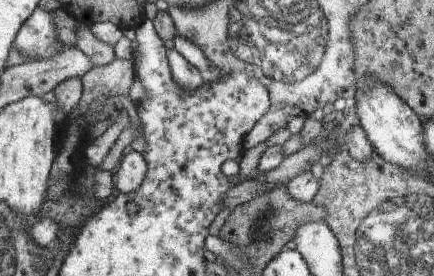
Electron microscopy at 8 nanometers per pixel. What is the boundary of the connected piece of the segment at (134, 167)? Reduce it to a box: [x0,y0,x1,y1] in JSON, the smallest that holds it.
[113,150,147,192]

